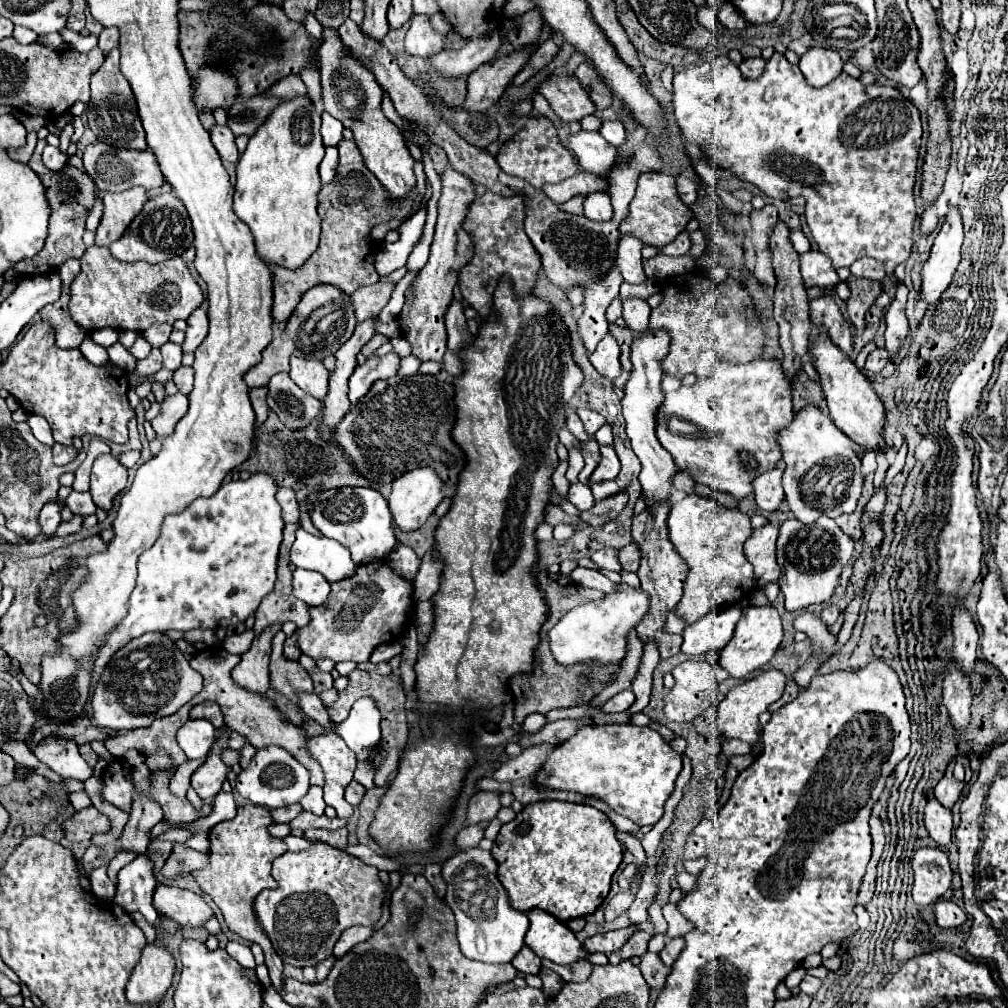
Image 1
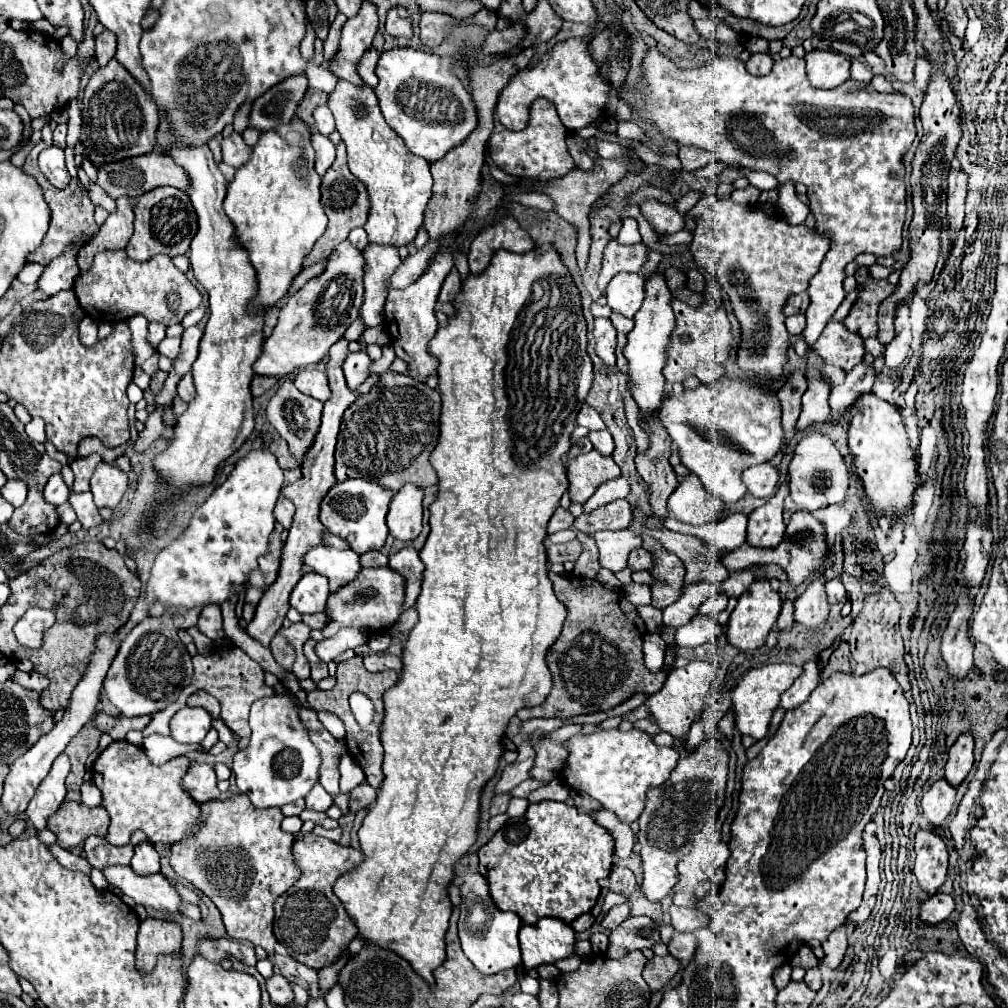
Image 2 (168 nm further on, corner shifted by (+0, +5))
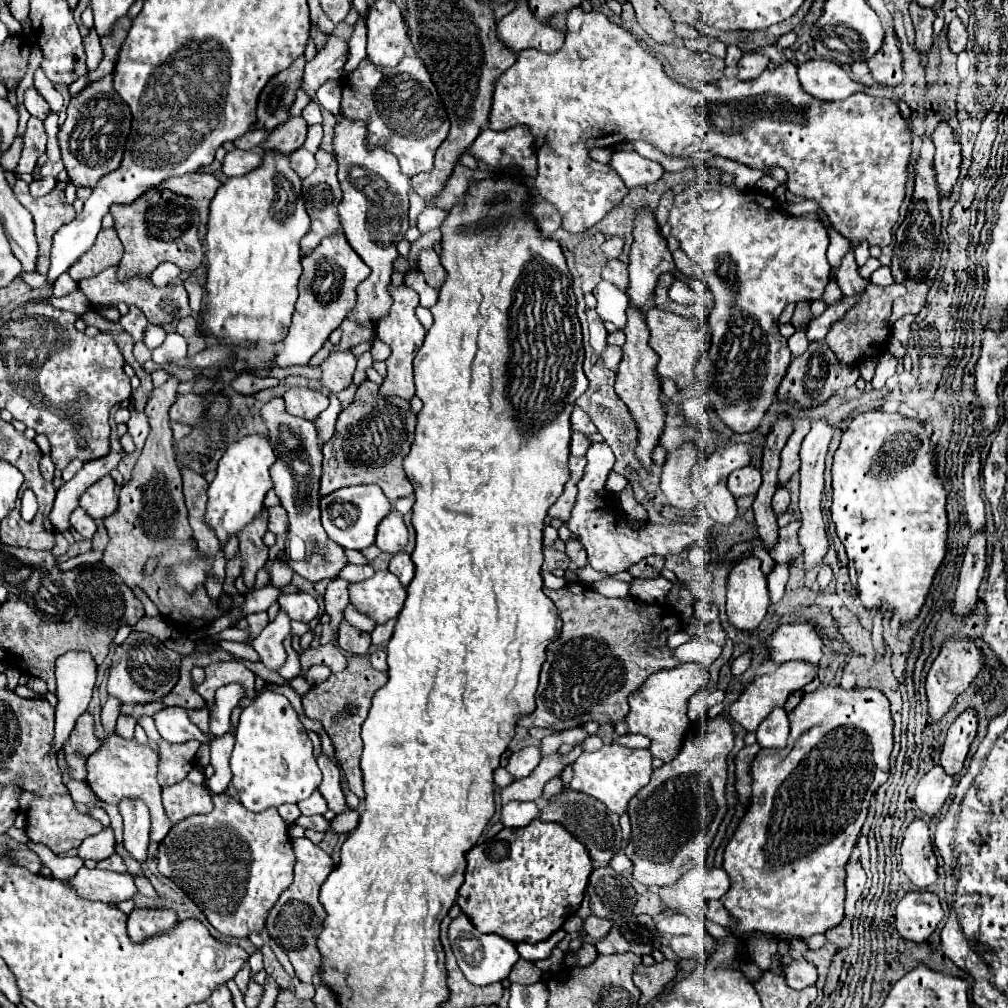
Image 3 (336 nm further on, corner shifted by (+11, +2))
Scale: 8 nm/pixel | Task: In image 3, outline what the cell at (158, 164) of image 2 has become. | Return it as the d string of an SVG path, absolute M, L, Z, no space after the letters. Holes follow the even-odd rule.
M190 172L190 174L166 178L156 188L158 190L174 190L176 194L192 198L192 200L212 200L216 190L220 188L220 182L212 174Z

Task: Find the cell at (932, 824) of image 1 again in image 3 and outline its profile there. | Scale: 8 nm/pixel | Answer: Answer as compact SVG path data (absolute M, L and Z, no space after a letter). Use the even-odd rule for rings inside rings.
M934 766L916 786L916 806L920 812L934 816L938 814L938 810L942 808L942 804L946 802L950 788L952 788L952 776L948 776L942 766Z

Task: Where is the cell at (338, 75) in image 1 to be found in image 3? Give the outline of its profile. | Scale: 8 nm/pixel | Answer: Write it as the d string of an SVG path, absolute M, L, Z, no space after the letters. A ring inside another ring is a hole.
M336 114L334 118L336 126L332 144L338 162L338 180L344 192L338 214L348 244L372 270L372 274L358 286L358 304L352 312L354 320L360 326L372 328L392 304L392 298L386 288L390 284L392 264L398 258L396 244L406 236L410 228L408 192L412 190L412 180L400 170L392 152L384 150L384 146L372 146L368 142L366 122L352 122L342 114Z

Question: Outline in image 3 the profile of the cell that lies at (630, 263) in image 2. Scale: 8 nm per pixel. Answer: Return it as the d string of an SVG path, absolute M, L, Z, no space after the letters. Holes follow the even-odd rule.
M608 238L602 246L600 246L600 252L606 260L618 260L618 256L622 254L622 246L624 246L624 240L622 238Z

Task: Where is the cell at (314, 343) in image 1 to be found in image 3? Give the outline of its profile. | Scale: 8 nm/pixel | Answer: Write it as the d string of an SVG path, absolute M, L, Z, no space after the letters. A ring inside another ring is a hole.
M334 234L326 238L310 256L302 258L302 276L300 276L300 296L296 302L296 312L288 328L288 336L278 344L274 358L266 364L272 368L304 366L310 358L324 346L328 336L342 324L350 308L356 304L356 286L368 278L370 270L360 260L360 256L350 248L344 234Z

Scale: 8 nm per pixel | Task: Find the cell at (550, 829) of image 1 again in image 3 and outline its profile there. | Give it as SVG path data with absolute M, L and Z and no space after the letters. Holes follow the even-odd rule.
M532 820L524 828L504 830L494 838L488 838L484 844L474 846L466 854L466 880L460 886L458 904L464 914L470 916L474 926L480 932L496 932L508 938L510 942L540 942L560 930L564 922L580 908L584 888L592 874L592 858L588 858L588 850L564 830L558 822L542 822Z

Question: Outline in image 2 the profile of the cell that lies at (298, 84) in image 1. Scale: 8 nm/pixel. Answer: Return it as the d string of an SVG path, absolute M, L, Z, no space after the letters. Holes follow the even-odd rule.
M246 102L239 108L239 111L237 111L237 113L235 114L233 121L233 128L235 132L242 134L243 131L250 126L249 114L251 107L252 102Z

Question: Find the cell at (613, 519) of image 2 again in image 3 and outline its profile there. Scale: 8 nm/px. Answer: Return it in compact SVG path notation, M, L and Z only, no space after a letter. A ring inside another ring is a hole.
M570 536L570 538L566 540L566 554L570 556L572 564L576 564L576 566L580 566L580 568L588 564L588 560L586 560L586 550L584 550L584 546L580 544L580 540L574 538L574 536Z

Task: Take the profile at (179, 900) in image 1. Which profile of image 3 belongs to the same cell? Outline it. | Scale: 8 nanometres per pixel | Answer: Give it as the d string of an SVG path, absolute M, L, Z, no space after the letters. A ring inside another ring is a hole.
M82 866L78 874L68 880L72 886L78 890L82 898L88 900L100 900L108 904L118 904L124 900L130 900L138 894L138 888L134 884L132 874L118 874L110 870L100 870L100 868L86 868Z

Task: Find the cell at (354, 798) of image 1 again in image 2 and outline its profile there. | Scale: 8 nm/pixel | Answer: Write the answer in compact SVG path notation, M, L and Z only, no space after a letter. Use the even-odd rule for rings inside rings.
M361 783L359 787L355 787L351 793L349 793L349 811L351 813L357 813L361 809L367 809L371 807L371 803L375 801L375 789L367 783Z

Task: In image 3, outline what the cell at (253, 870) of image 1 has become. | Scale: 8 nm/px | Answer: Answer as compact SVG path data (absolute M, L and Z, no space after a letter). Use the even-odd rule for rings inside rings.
M212 794L212 800L214 810L210 814L184 818L160 842L158 872L174 880L220 934L248 938L252 932L264 930L268 910L294 880L294 852L290 846L290 836L286 832L286 822L280 818L276 808L254 814L228 794Z

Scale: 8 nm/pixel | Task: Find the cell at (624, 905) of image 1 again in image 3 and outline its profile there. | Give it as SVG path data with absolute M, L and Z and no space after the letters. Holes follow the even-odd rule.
M594 914L588 916L586 922L584 922L584 930L586 930L586 934L592 936L592 938L604 938L610 928L612 928L612 920L596 918Z

